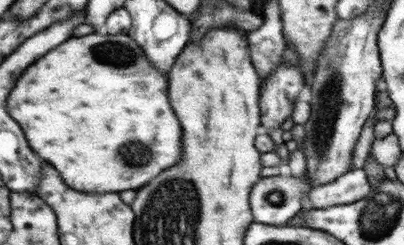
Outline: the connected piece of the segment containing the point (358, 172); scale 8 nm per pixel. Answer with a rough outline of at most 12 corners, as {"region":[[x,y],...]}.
{"region":[[355,168],[331,184],[311,188],[315,208],[360,203],[370,189]]}

